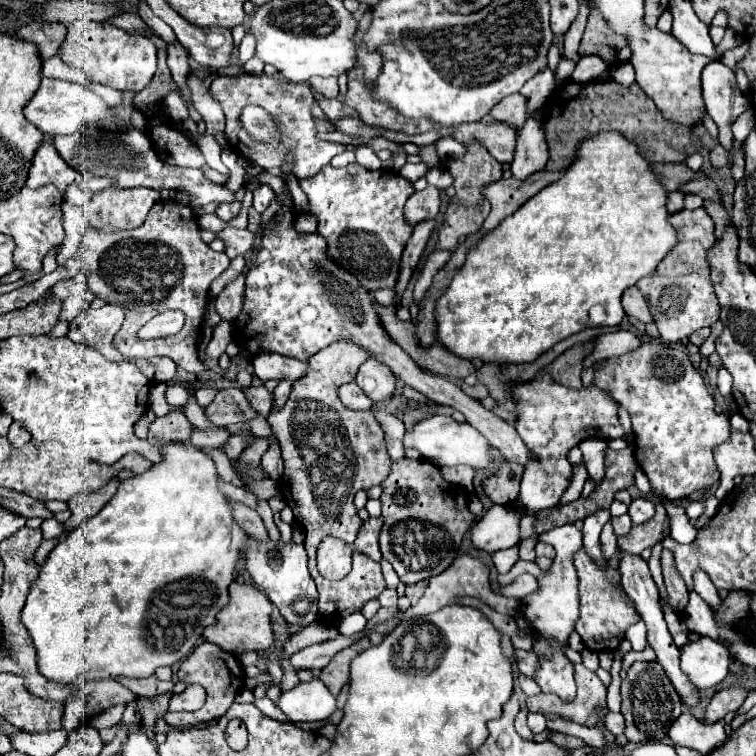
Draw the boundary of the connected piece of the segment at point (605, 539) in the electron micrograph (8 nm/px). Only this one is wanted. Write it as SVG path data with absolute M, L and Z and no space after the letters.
M610 520L604 524L604 528L602 528L602 536L600 536L600 542L602 542L602 552L604 552L604 556L606 556L606 560L612 556L612 544L616 542L618 538L616 538L616 534L614 534L614 530L612 530L612 524L610 524Z

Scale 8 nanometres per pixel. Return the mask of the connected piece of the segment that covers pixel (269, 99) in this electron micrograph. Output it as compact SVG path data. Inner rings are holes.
M252 74L222 76L222 78L216 78L212 82L210 94L220 102L224 111L225 134L228 136L230 146L234 148L234 152L244 156L244 160L248 160L250 164L256 164L256 166L266 170L281 167L286 160L286 156L290 153L290 156L294 156L294 164L292 164L294 170L292 172L296 174L296 178L310 178L310 176L318 174L320 168L326 166L336 154L346 150L344 144L326 142L326 140L316 138L316 122L314 122L314 116L312 116L314 92L308 84L280 82L280 80L270 78L266 74L260 74L260 76L252 76ZM246 104L258 104L264 110L268 110L280 122L282 134L276 140L272 140L270 144L254 144L254 140L250 140L250 136L246 136L246 132L242 132L242 128L238 124L240 110Z

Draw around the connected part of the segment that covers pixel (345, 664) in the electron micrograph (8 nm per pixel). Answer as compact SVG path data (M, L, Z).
M370 632L368 636L360 638L360 640L354 642L352 646L340 650L340 652L332 658L332 662L330 662L326 668L322 668L322 672L318 674L318 678L322 678L322 680L326 682L326 686L330 688L330 692L340 692L342 686L350 682L350 662L352 662L352 658L356 658L356 656L358 656L360 652L364 652L366 648L380 644L382 640L384 640L384 634L380 634L380 632Z

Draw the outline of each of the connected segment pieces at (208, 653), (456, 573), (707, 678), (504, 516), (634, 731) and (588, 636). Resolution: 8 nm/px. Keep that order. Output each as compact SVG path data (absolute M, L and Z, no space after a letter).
M202 642L178 668L176 676L180 682L186 682L186 684L200 684L204 690L206 690L206 704L196 710L196 712L176 712L176 714L168 714L166 720L170 726L174 728L192 728L192 726L200 726L200 724L208 724L212 720L218 720L220 716L226 714L226 710L234 704L234 698L236 694L244 688L244 682L246 682L246 676L244 676L244 670L242 670L242 664L240 660L232 654L232 672L226 664L226 658L230 654L226 650L222 650L220 646L212 644L212 642Z
M460 554L450 568L446 568L442 574L434 576L428 580L428 588L424 592L424 596L420 598L420 602L416 606L412 606L408 612L406 612L406 618L410 616L424 616L424 614L430 614L430 612L436 612L436 608L442 608L446 604L454 604L454 598L456 596L476 596L480 598L482 602L486 602L488 606L492 606L496 612L502 612L502 614L516 614L518 610L518 604L520 600L518 598L502 598L502 596L494 596L494 592L490 590L490 570L488 566L484 564L484 560L480 558L474 558L470 554Z
M700 638L680 650L680 664L696 688L708 690L728 676L730 652L712 638Z
M494 506L490 508L478 524L472 528L472 542L476 548L486 550L490 554L514 548L520 544L520 514L510 506Z
M634 662L622 680L622 714L626 718L626 738L634 744L652 744L668 736L672 722L680 716L680 696L658 662Z
M586 552L574 554L574 566L578 570L578 590L580 590L580 616L576 620L576 632L582 636L582 642L586 648L594 652L602 650L618 650L620 642L624 640L624 632L630 624L638 622L638 612L630 612L626 604L622 604L622 596L610 588L610 580L606 580L606 572L602 572L588 556Z

